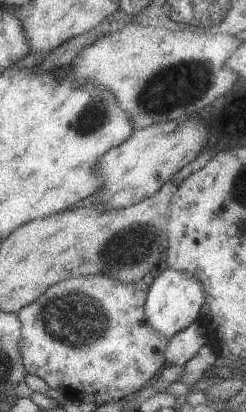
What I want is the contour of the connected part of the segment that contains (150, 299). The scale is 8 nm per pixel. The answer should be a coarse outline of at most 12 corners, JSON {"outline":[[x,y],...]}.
{"outline":[[163,266],[143,304],[166,339],[198,321],[194,275]]}

